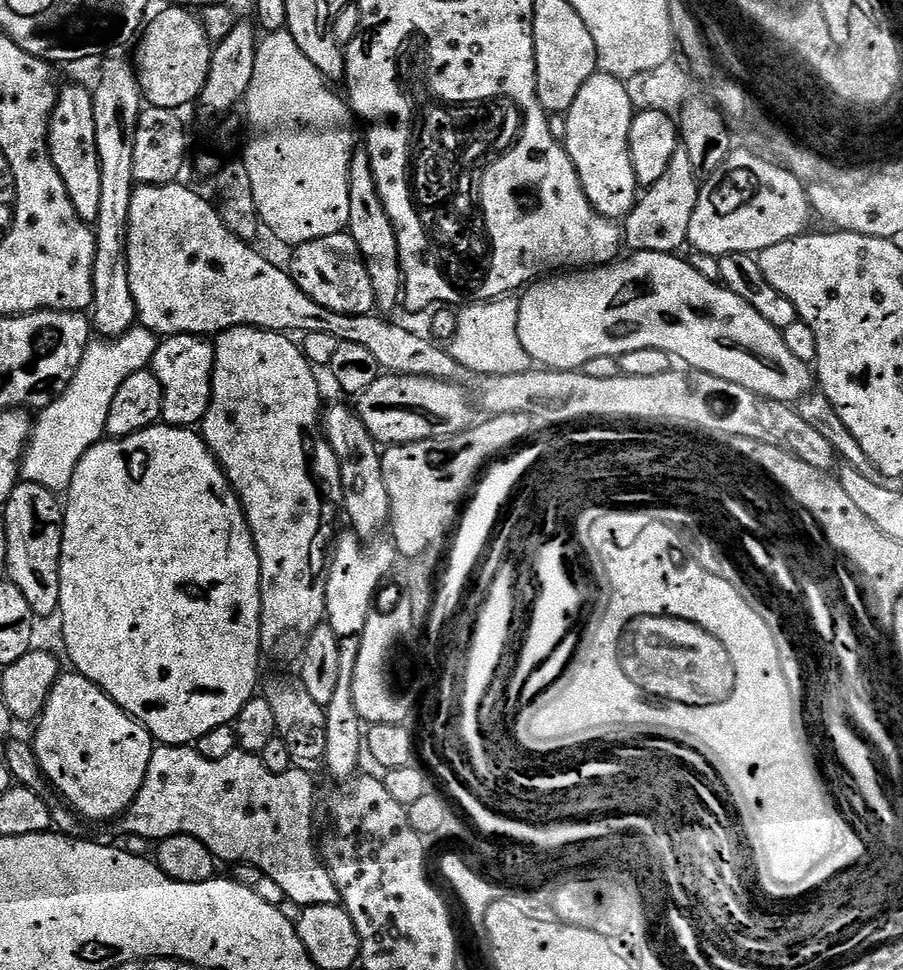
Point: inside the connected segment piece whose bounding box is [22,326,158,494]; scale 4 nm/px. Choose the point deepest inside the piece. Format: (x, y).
(76, 421)

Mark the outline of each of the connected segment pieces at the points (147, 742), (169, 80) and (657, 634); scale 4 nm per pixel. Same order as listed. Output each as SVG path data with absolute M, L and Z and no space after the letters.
M75 670L65 671L54 682L54 686L48 695L46 706L41 710L38 719L35 721L36 740L31 741L33 752L36 754L36 761L40 767L41 777L45 781L48 780L61 792L63 803L73 809L77 816L88 820L116 820L119 821L123 817L124 811L134 802L134 798L138 798L138 790L142 790L142 782L146 782L146 770L150 766L150 758L152 757L152 749L154 741L152 736L138 723L129 712L122 711L117 704L107 696L101 688L94 682L90 682L85 676L81 676Z
M173 6L162 9L156 17L154 16L145 23L135 45L137 48L134 67L136 81L140 84L141 97L154 108L181 110L180 108L186 107L187 104L195 105L202 94L202 86L206 86L206 78L210 74L213 41L209 40L204 25L201 24L199 15L195 11Z
M640 620L640 624L632 624L632 632L628 632L628 640L624 640L624 668L628 668L628 676L632 676L632 680L640 680L642 687L656 691L662 698L674 698L686 702L686 706L714 706L714 702L726 702L730 690L734 690L734 674L732 667L728 665L728 656L724 656L724 648L720 648L716 640L708 640L704 632L696 632L696 628L688 628L688 624L683 622L668 624L668 620Z

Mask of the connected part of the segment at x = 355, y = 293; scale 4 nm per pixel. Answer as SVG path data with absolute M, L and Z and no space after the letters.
M347 231L311 240L299 245L293 252L296 253L292 256L292 268L290 267L292 280L307 296L314 298L318 306L326 306L326 310L342 314L366 314L376 308L370 274L366 274L358 246Z

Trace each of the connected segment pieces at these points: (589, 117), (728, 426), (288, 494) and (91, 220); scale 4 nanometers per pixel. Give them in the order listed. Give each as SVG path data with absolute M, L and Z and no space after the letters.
M599 70L589 78L586 86L582 86L582 90L578 90L578 98L574 98L565 115L563 146L570 162L574 162L574 170L578 170L588 201L598 214L614 221L627 217L638 199L638 185L630 158L633 115L634 107L625 81Z
M543 366L537 367L535 370L529 370L526 372L523 372L522 374L502 374L501 376L482 376L479 377L475 381L476 383L476 396L475 399L478 401L480 399L480 404L482 407L485 408L485 413L487 413L488 416L501 416L502 414L530 414L533 416L537 421L543 422L543 420L549 420L550 423L552 424L568 424L571 422L571 420L584 420L587 418L587 416L609 416L610 419L609 421L612 422L620 422L616 420L661 420L662 423L664 424L681 424L682 427L681 429L684 430L695 430L697 433L700 432L717 432L718 435L721 436L721 438L727 438L729 436L737 436L738 438L750 438L754 442L766 442L766 446L778 446L782 450L786 450L790 454L794 454L794 458L798 458L802 462L806 462L806 466L814 466L814 470L822 470L823 472L831 473L833 469L837 467L838 464L838 457L836 454L836 451L834 450L834 446L830 446L830 442L826 438L826 434L818 434L818 430L814 430L814 426L810 426L810 422L806 422L804 419L800 417L799 411L793 405L790 404L783 404L782 402L778 402L777 400L767 400L766 397L764 396L759 396L758 394L754 394L750 390L746 390L746 386L738 386L734 382L726 382L726 378L714 378L714 374L706 374L705 372L698 372L695 370L683 370L684 372L679 372L679 370L673 370L671 372L667 372L666 374L658 374L655 378L630 378L629 376L619 376L618 378L590 378L588 375L586 375L585 372L582 370L577 370L575 372L553 372Z
M227 328L225 332L219 333L215 337L214 347L216 349L216 361L214 362L214 374L212 375L212 397L210 398L210 406L206 410L202 421L202 435L204 441L208 444L208 449L214 453L220 462L220 467L224 469L224 473L228 476L228 480L232 483L232 488L236 491L236 495L240 498L240 505L244 508L244 516L248 520L248 528L252 531L254 538L254 546L258 550L258 562L260 563L260 651L265 657L276 655L280 656L283 652L303 653L306 642L310 638L310 634L314 634L314 630L319 624L325 623L326 617L326 582L328 581L328 565L330 563L330 549L333 547L334 541L338 536L338 527L336 528L336 512L338 516L338 505L341 503L344 491L342 490L342 482L340 481L340 467L338 466L338 458L334 458L334 450L330 450L327 440L322 435L322 403L320 404L320 384L316 381L313 365L309 364L308 359L304 356L304 349L299 343L296 344L292 340L291 335L283 332L269 332L267 328Z
M68 84L59 89L56 105L52 111L52 119L48 126L48 152L52 155L54 166L66 186L66 194L70 194L70 202L74 202L74 210L89 226L95 225L98 218L98 205L102 199L102 166L98 162L98 142L94 134L94 102L92 92L80 84Z

